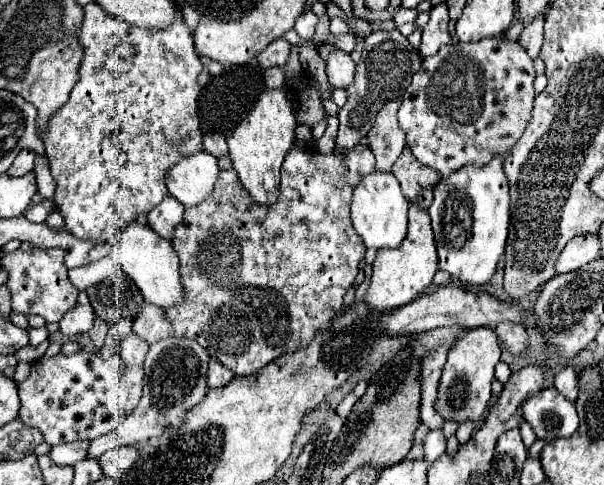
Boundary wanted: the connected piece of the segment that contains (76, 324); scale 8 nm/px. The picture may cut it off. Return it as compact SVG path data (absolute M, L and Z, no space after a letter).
M80 292L78 296L78 302L76 306L66 312L64 320L60 322L60 334L64 338L74 338L74 336L82 336L86 332L90 332L92 328L92 322L94 322L94 310L90 306L90 300L88 300L88 294Z

